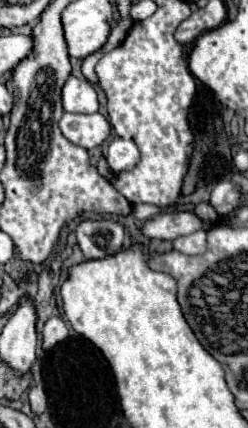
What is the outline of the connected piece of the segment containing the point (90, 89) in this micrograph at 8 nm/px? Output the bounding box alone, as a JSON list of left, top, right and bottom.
[62,75,98,113]

